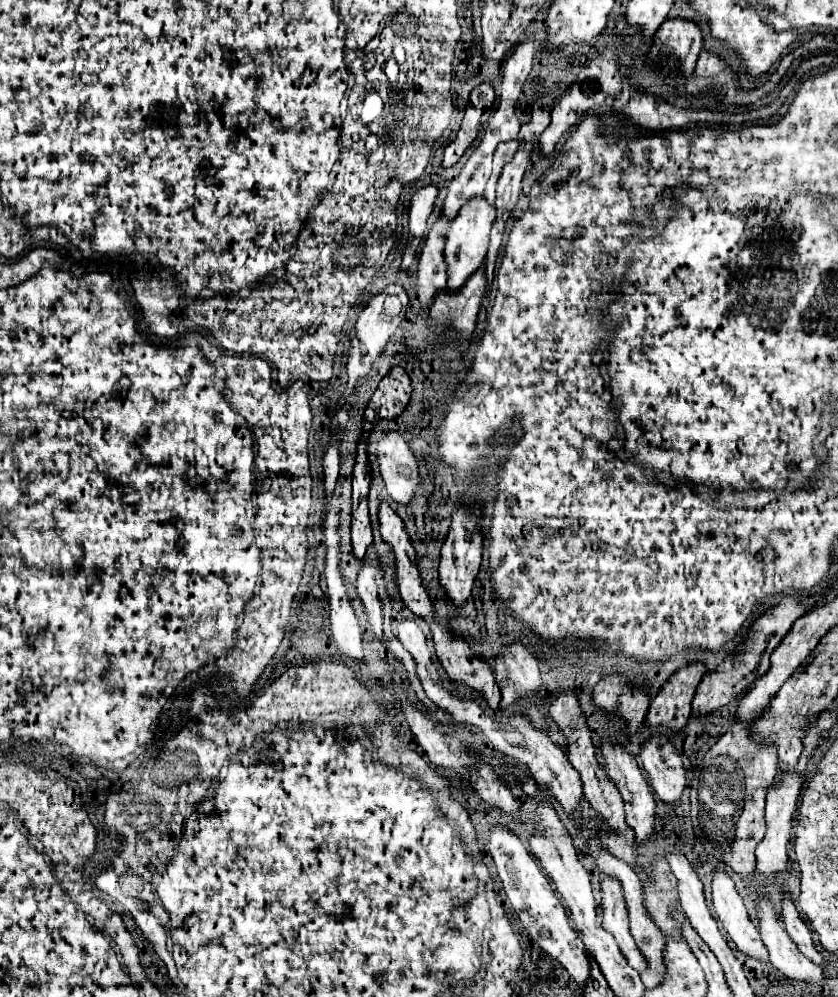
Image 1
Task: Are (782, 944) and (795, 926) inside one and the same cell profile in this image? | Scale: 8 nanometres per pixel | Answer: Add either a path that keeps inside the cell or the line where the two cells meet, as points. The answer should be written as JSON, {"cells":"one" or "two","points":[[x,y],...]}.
{"cells":"two","points":[[783,923],[792,941],[796,942],[798,949],[808,959],[811,959],[812,963],[817,964],[824,971]]}

